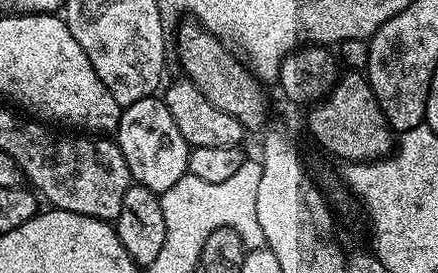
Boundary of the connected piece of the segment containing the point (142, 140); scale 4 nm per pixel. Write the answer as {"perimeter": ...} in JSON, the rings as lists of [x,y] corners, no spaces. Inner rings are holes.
{"perimeter":[[[157,95],[140,98],[140,102],[132,102],[123,107],[116,129],[116,143],[120,154],[124,154],[131,181],[142,184],[148,190],[165,194],[181,182],[182,176],[187,175],[191,147],[184,134],[180,134],[176,122],[172,122],[172,114],[168,114],[165,99]]]}

